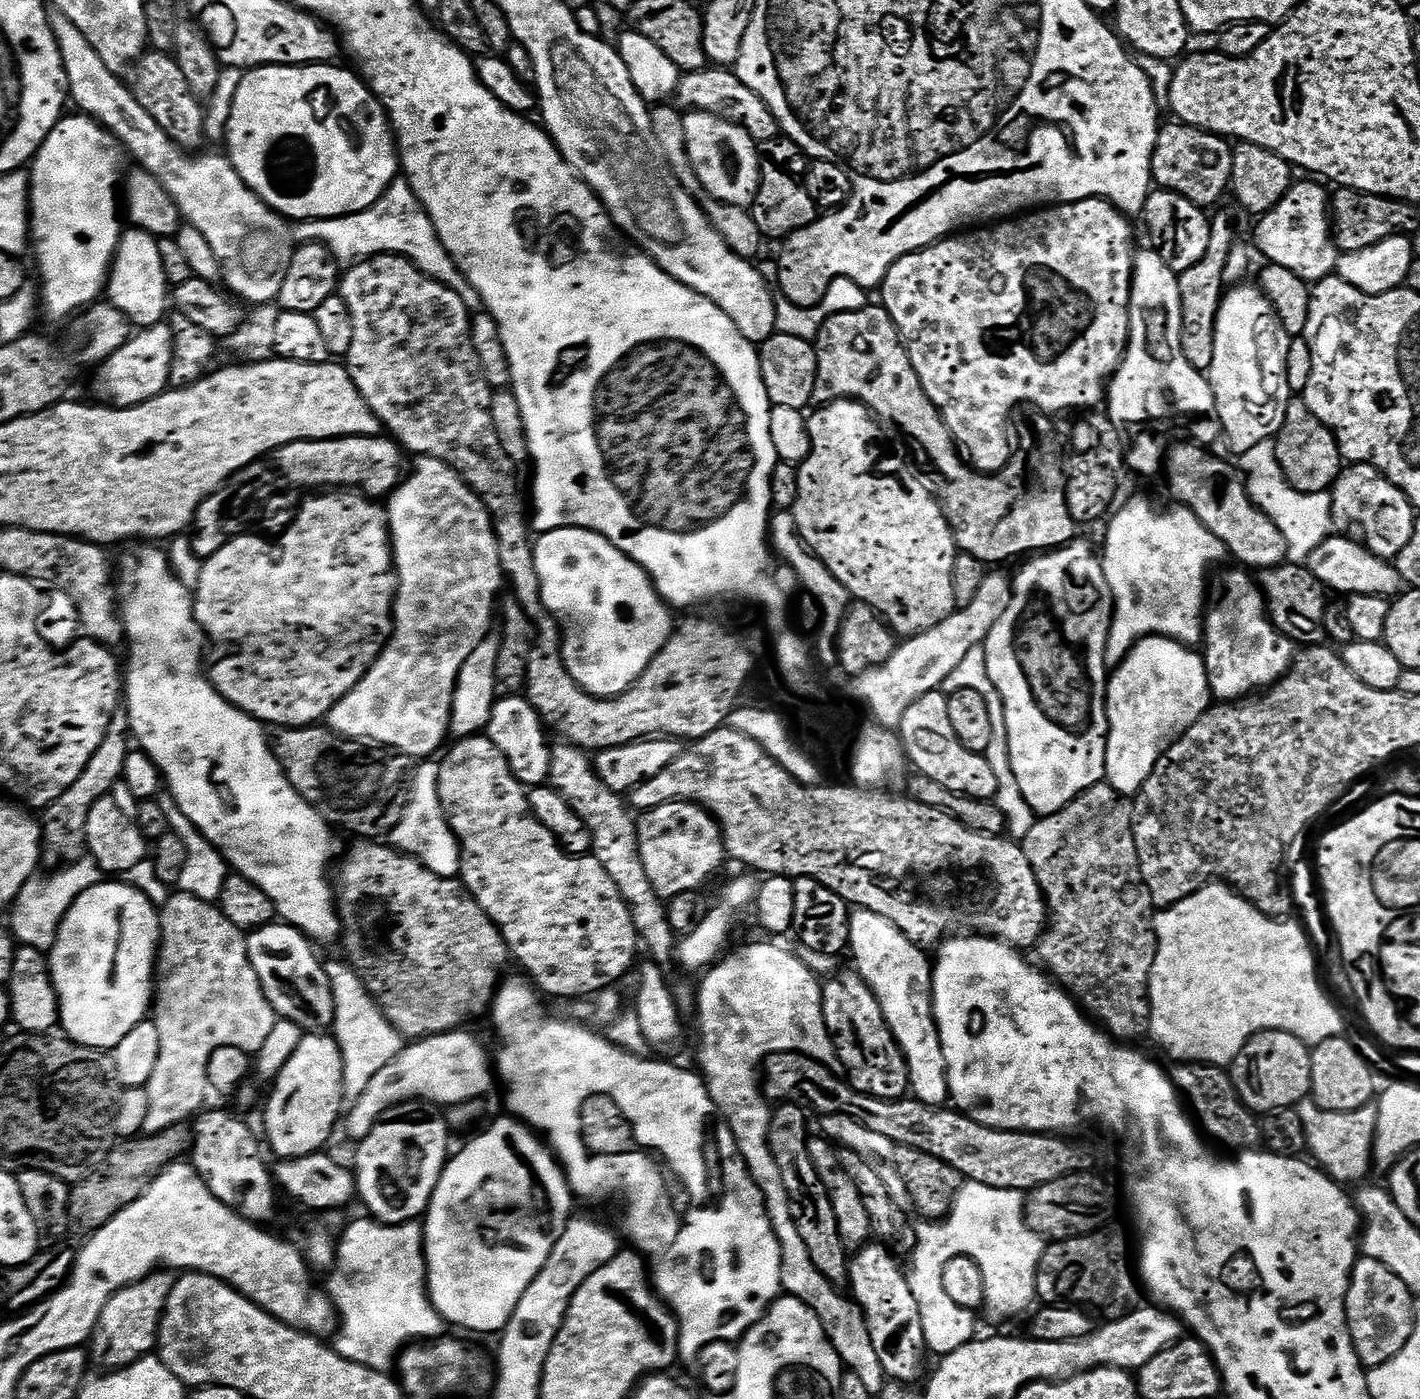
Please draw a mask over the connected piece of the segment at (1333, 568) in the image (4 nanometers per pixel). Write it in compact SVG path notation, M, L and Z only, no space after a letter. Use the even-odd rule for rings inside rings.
M1333 534L1323 540L1308 556L1306 567L1312 571L1314 578L1318 578L1325 589L1345 592L1345 597L1353 596L1383 596L1395 598L1401 595L1402 581L1400 571L1395 563L1375 556L1369 548L1365 548L1359 539L1347 540L1344 536Z

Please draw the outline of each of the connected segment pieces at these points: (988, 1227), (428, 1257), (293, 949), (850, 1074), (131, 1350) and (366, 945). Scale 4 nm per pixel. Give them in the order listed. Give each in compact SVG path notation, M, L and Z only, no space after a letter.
M969 1180L961 1185L945 1218L915 1225L912 1266L906 1275L919 1308L924 1345L931 1353L948 1355L975 1339L977 1333L975 1313L955 1305L943 1289L943 1271L951 1258L969 1257L978 1263L983 1276L984 1308L994 1323L1012 1320L1033 1307L1032 1300L1037 1299L1036 1267L1040 1265L1046 1241L1028 1229L1024 1221L1025 1199L1021 1192L998 1190Z
M504 1114L501 1120L496 1120L485 1132L480 1132L460 1153L453 1155L445 1164L442 1174L438 1178L438 1186L428 1203L428 1211L423 1217L422 1225L424 1229L424 1258L427 1264L427 1293L431 1297L432 1305L449 1325L457 1324L460 1328L465 1328L468 1332L493 1332L499 1334L508 1325L508 1320L512 1317L512 1312L518 1306L522 1294L534 1282L534 1278L546 1266L546 1258L554 1250L558 1238L562 1238L564 1227L569 1220L573 1219L572 1203L574 1197L572 1188L568 1184L568 1176L556 1159L556 1153L548 1147L547 1143L537 1133L522 1120Z
M283 922L265 924L263 928L249 931L247 937L254 974L258 974L262 990L277 1017L294 1022L308 1034L320 1034L331 1029L334 994L330 990L330 978L324 964L316 957L317 949L308 937Z
M840 970L829 975L822 987L826 1026L848 1083L854 1090L883 1100L901 1099L909 1091L908 1067L894 1034L890 1034L890 1026L886 1026L882 1006L878 1006L878 998L874 998L868 983L855 970Z
M157 1270L150 1273L145 1280L128 1284L118 1290L110 1298L110 1302L102 1306L102 1314L90 1337L90 1360L95 1367L96 1364L100 1367L97 1369L125 1368L157 1351L160 1319L170 1298L170 1290L175 1284L176 1276L171 1271Z
M356 842L356 845L353 846L352 849L348 852L348 857L345 858L344 861L341 859L339 861L340 864L340 877L335 877L334 884L338 889L338 911L340 913L340 922L342 925L342 945L344 944L344 948L348 951L348 956L346 955L347 963L355 970L358 975L360 975L360 981L366 986L366 990L376 999L376 1004L378 1007L384 1011L384 1017L394 1025L398 1031L400 1031L400 1035L407 1038L409 1041L413 1040L423 1040L425 1036L437 1036L438 1034L442 1034L443 1032L455 1032L461 1026L467 1025L464 1024L467 1022L471 1016L476 1016L479 1012L487 1013L492 1006L492 997L495 996L498 985L501 983L502 975L500 976L500 971L503 970L507 964L510 964L510 953L508 951L508 947L506 946L506 942L502 938L502 934L498 930L498 926L494 926L494 922L490 917L486 914L486 910L482 910L482 906L478 906L478 902L474 902L474 898L471 896L468 891L464 888L463 883L459 879L456 878L442 878L438 874L434 874L430 869L426 866L422 866L422 862L418 862L412 856L405 856L403 852L389 846L384 842Z

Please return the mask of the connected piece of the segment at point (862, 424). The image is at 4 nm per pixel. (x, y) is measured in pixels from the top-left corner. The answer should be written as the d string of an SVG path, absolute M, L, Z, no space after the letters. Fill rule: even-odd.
M843 398L833 400L831 404L825 404L815 409L813 416L807 417L808 433L812 449L808 457L798 466L798 498L790 509L796 530L805 545L824 563L826 567L846 586L849 597L856 596L861 605L872 608L881 617L886 618L886 623L897 637L907 638L917 636L919 632L929 632L938 622L942 622L947 616L956 611L956 599L954 598L954 562L958 555L956 547L956 536L948 524L948 518L944 514L944 505L938 499L937 493L932 492L916 477L916 472L900 456L891 456L883 452L878 445L872 444L872 423L874 417L867 404L861 404L859 400L845 400Z

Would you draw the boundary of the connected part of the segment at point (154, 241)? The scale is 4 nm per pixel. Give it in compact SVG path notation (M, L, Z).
M138 227L131 231L119 237L120 245L114 251L112 271L108 273L106 296L111 304L122 310L122 314L132 319L133 325L141 329L152 328L161 323L169 311L170 285L162 270L160 240Z

